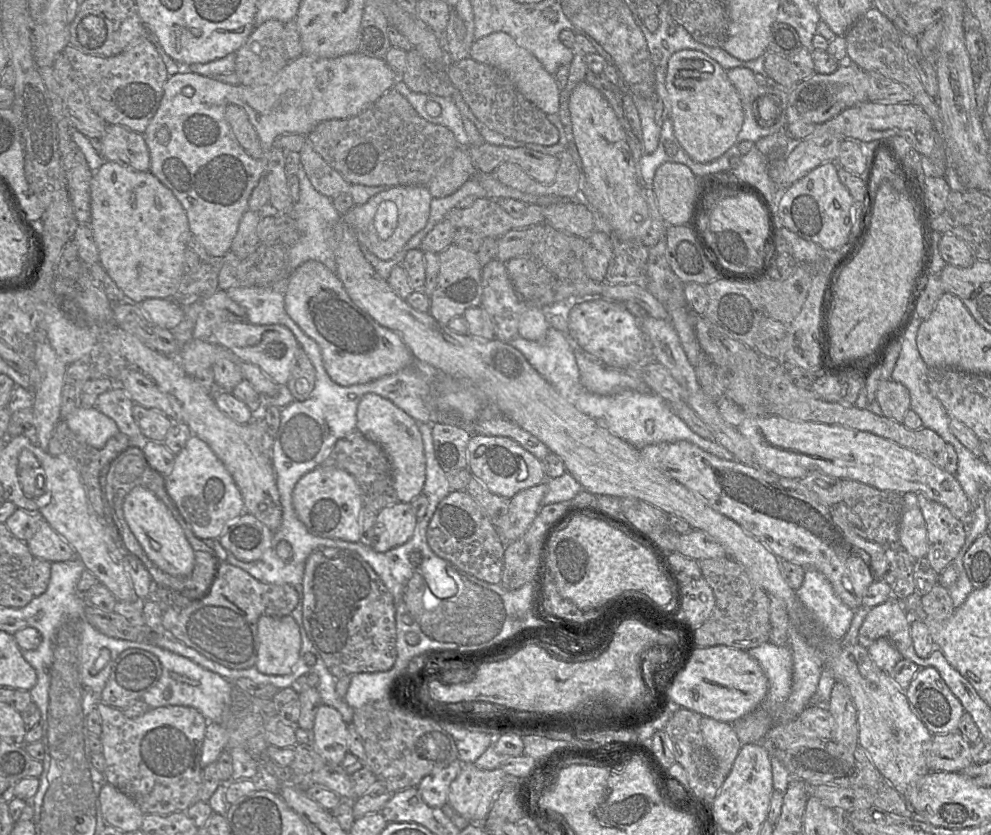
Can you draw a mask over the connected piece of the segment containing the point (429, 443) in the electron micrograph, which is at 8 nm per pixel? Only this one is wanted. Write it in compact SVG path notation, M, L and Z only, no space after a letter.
M418 423L418 428L422 436L426 460L426 479L423 494L428 499L426 518L429 518L428 522L430 522L438 504L453 491L451 491L447 481L447 474L441 469L435 458L431 424Z

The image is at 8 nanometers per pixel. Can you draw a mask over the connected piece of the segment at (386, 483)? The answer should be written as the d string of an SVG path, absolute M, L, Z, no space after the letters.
M353 430L340 438L321 465L341 469L353 476L361 490L364 506L373 511L379 512L399 502L393 486L391 465L385 451L358 430Z

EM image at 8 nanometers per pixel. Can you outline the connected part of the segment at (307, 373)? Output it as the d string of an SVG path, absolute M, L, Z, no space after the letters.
M302 348L297 349L290 365L287 387L294 399L304 401L309 398L315 386L316 372L309 357Z

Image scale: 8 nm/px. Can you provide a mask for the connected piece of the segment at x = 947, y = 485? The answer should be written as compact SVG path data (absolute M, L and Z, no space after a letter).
M781 416L749 417L737 427L750 442L756 466L779 477L802 479L810 473L818 472L838 479L847 479L869 485L882 491L922 493L928 499L945 506L954 517L965 525L971 522L969 500L954 475L937 467L919 453L869 432L816 422L801 422Z

